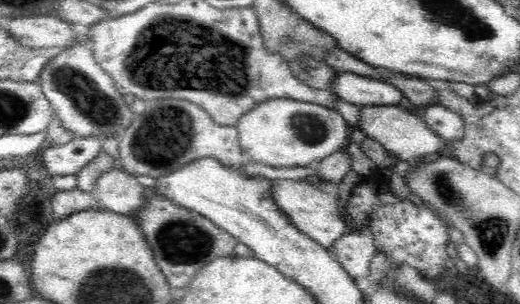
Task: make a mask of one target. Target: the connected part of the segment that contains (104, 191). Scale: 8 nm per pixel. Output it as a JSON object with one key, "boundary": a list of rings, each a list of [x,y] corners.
{"boundary":[[[110,169],[98,177],[93,193],[100,207],[133,216],[146,203],[150,191],[128,172]]]}

